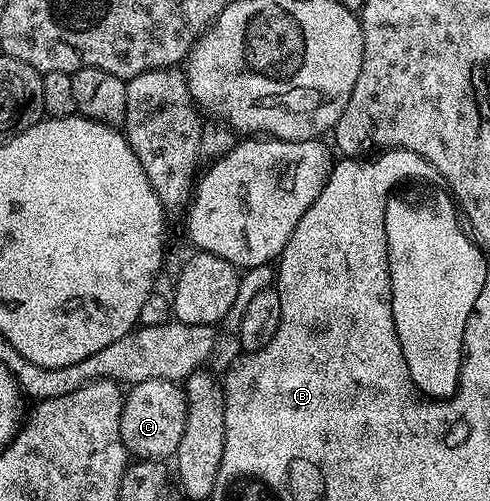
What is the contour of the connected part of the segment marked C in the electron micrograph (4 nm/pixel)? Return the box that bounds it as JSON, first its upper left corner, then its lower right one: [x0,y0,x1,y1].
[122,379,187,461]

